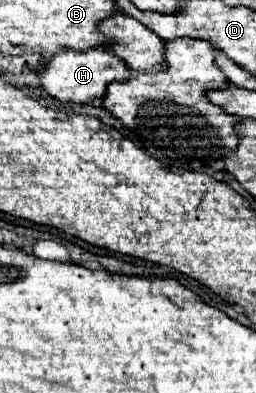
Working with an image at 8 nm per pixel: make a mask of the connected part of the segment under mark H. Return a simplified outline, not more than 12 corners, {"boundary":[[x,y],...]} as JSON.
{"boundary":[[103,47],[59,49],[37,69],[51,97],[101,99],[127,65]]}

